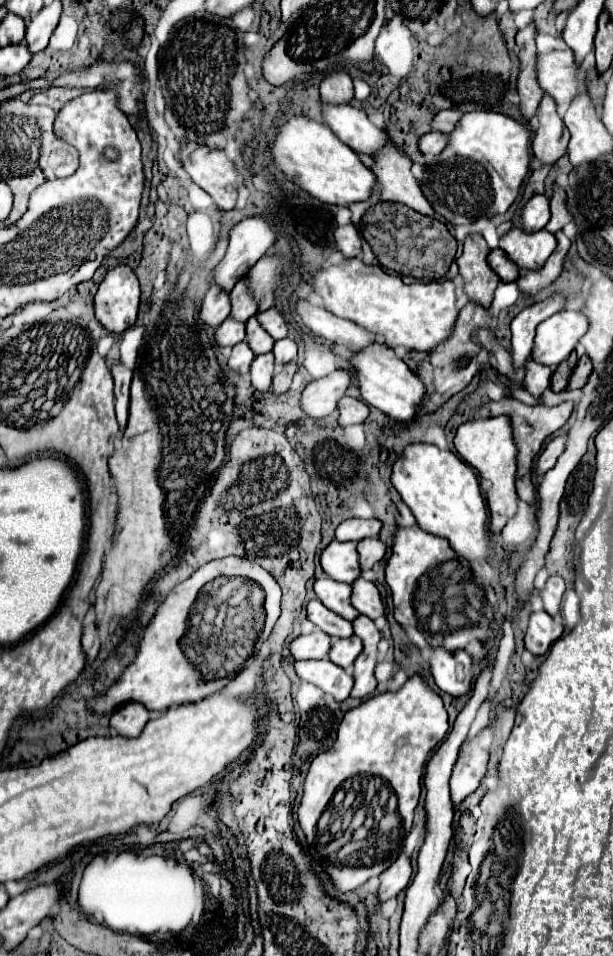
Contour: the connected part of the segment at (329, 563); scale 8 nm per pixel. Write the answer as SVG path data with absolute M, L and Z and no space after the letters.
M332 540L322 556L320 564L324 572L336 580L336 582L346 582L352 584L356 578L360 578L360 562L358 562L358 550L354 542L338 542Z

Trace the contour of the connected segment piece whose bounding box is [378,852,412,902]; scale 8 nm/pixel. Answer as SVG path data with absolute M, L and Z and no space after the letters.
M404 852L392 862L392 866L388 870L384 870L380 874L380 890L378 896L382 902L394 898L400 890L404 890L410 884L410 876L412 876L412 864L410 864L410 856L406 856Z

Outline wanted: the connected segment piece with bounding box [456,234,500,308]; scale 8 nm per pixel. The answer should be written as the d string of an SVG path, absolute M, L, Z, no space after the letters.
M470 234L464 240L464 252L456 260L460 266L460 276L464 278L464 292L470 300L476 300L482 306L490 306L494 298L496 284L500 282L498 274L488 266L486 258L490 248L482 234Z

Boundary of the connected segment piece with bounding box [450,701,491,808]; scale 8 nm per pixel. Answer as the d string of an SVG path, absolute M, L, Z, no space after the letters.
M485 701L479 708L469 730L468 738L462 744L458 759L453 767L450 778L450 794L452 794L454 808L458 808L462 804L462 800L478 788L482 776L486 774L488 752L478 746L478 737L490 725L490 708L489 701Z

